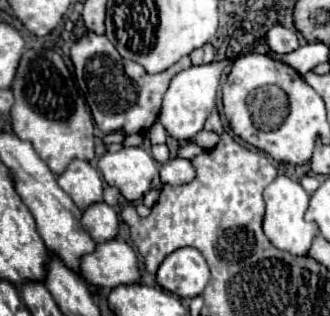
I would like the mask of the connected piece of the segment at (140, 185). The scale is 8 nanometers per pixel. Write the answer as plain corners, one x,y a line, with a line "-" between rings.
136,146
106,152
98,162
98,170
108,186
118,188
128,202
134,202
152,190
158,176
158,162
144,148

